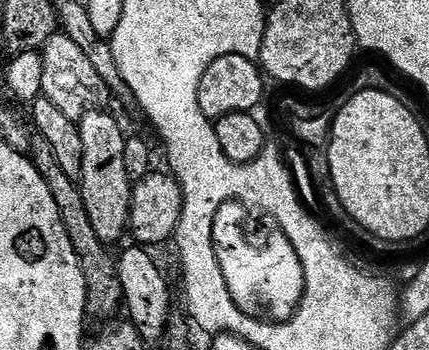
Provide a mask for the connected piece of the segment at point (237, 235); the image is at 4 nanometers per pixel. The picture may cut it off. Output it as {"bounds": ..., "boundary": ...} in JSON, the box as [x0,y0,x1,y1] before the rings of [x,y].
{"bounds":[212,200,304,321],"boundary":[[[229,200],[215,216],[212,242],[225,286],[241,312],[259,314],[263,310],[269,312],[268,317],[274,321],[289,321],[296,314],[304,294],[303,284],[298,283],[301,271],[292,254],[292,242],[280,230],[269,235],[266,243],[254,242],[247,234],[247,213],[248,207],[242,202]]]}

